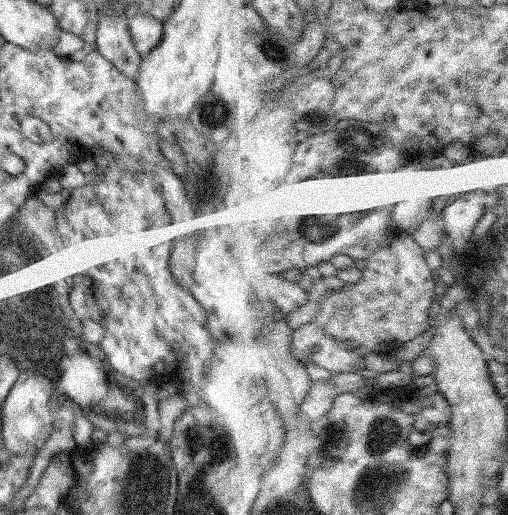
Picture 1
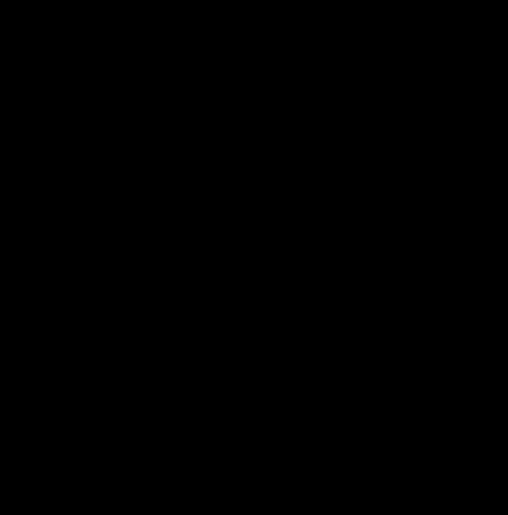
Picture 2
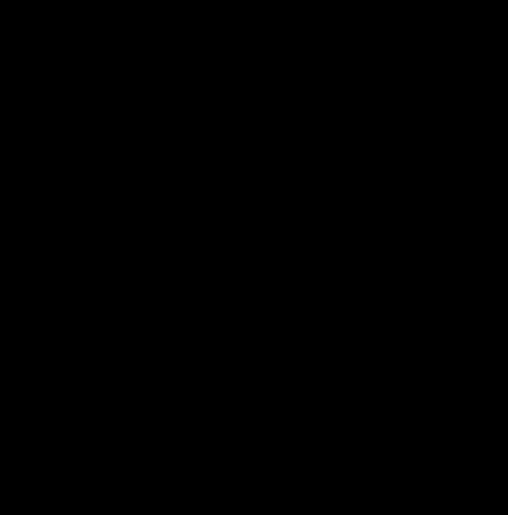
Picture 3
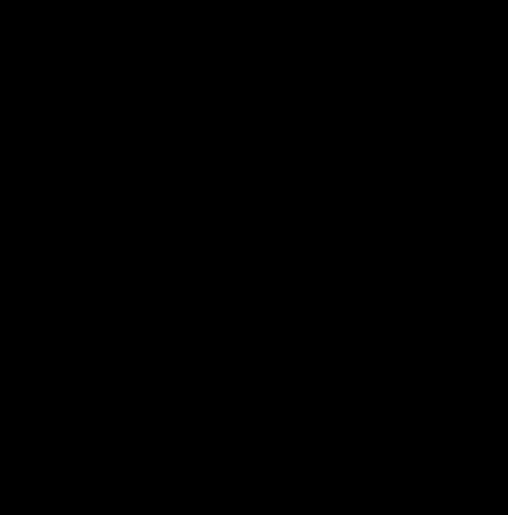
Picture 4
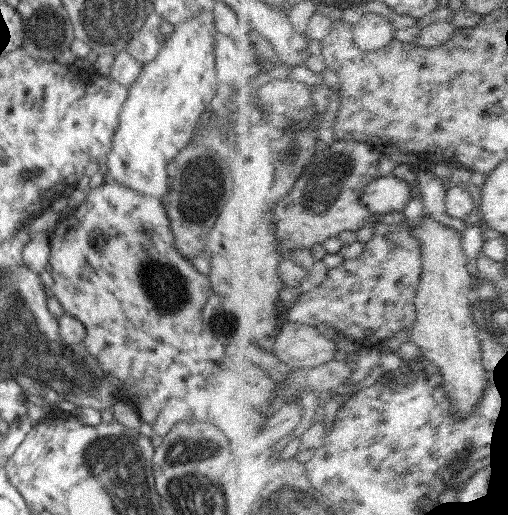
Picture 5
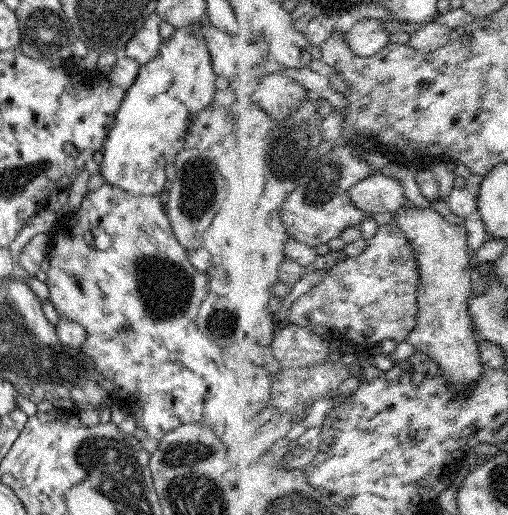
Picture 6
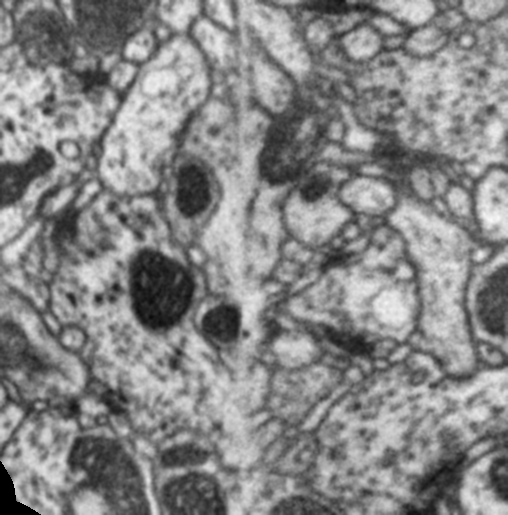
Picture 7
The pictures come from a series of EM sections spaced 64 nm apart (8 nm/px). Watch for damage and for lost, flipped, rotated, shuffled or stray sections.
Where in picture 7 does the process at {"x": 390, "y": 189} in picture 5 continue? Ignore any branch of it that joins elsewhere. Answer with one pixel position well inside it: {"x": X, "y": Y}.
{"x": 367, "y": 195}

